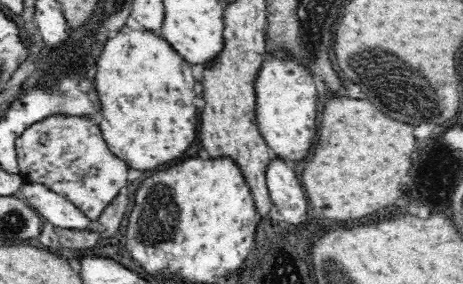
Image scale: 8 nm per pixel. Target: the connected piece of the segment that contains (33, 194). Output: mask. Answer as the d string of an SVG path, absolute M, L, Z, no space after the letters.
M24 182L21 190L26 202L52 225L69 229L95 228L95 222L87 218L73 203L45 185Z

